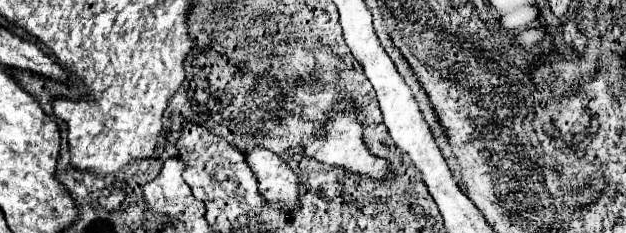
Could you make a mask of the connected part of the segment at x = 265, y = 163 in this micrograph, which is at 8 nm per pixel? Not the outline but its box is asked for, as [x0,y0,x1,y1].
[246,149,298,209]

